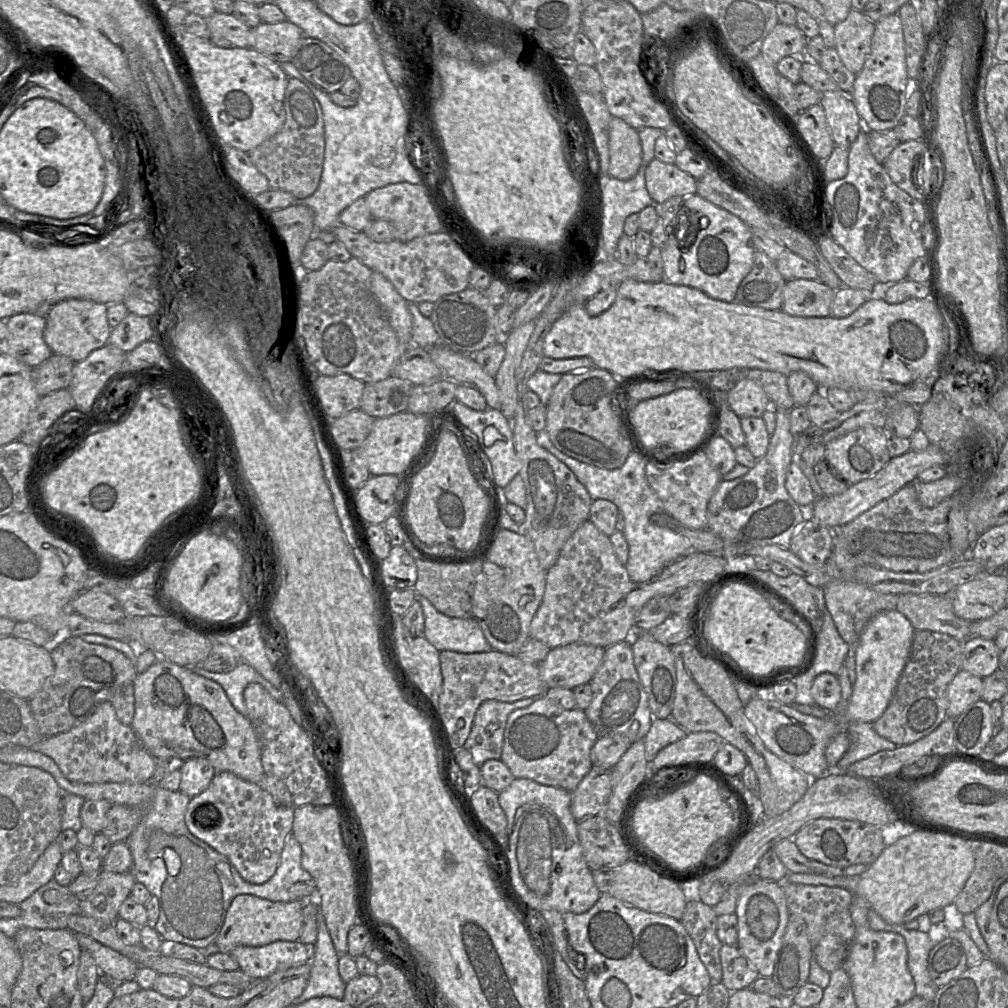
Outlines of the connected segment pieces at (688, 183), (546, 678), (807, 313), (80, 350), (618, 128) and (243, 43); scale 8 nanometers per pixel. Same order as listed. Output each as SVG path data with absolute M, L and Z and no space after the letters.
M654 158L645 171L646 189L655 205L677 196L696 194L696 179L674 164Z
M582 643L552 648L538 664L545 692L549 688L574 689L589 683L602 662L605 649Z
M788 280L783 290L782 310L799 317L828 317L835 291L818 280Z
M66 299L53 305L46 315L43 338L54 354L63 355L78 363L94 350L109 343L112 328L107 318L108 306L84 299Z
M613 116L609 123L608 149L609 175L620 180L633 178L642 162L638 130Z
M216 11L205 19L214 35L222 35L236 47L254 48L254 29L244 24L233 14Z

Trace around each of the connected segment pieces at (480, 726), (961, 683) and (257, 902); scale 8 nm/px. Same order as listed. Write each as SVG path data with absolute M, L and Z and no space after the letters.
M525 698L515 702L490 699L479 706L470 734L463 745L471 753L477 766L480 767L487 760L501 758L509 714L516 709L530 706L535 699Z
M960 670L947 688L947 718L956 719L971 704L981 700L983 678Z
M250 894L237 895L227 911L223 926L214 941L221 952L236 946L258 947L275 941L296 941L302 927L302 904L299 900L273 902Z

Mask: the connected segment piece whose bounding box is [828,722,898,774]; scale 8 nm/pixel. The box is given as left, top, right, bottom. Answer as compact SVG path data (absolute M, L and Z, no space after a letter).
M852 722L847 731L850 736L850 747L835 767L828 766L829 774L846 774L853 763L872 756L883 750L894 750L898 746L881 737L874 729L873 723Z

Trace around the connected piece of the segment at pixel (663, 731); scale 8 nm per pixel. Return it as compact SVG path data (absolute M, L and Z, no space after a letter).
M653 718L650 730L644 737L646 760L652 761L661 749L684 738L688 733L691 732L679 727L673 718Z

